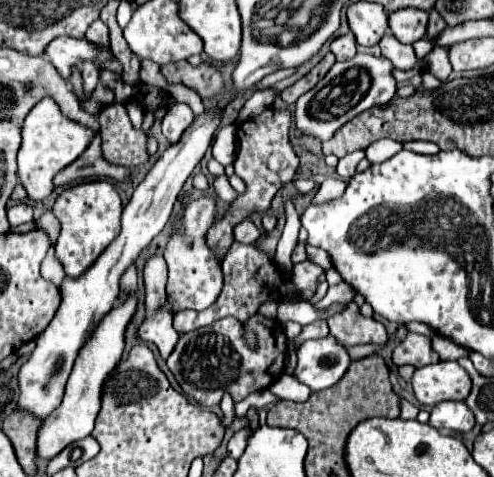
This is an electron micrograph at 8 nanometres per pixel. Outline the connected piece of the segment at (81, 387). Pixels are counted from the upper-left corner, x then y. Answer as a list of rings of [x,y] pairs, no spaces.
[[[128,296],[126,300],[118,302],[98,324],[86,346],[76,358],[74,370],[70,374],[70,380],[66,384],[66,394],[62,404],[46,418],[42,420],[42,426],[38,430],[38,442],[36,442],[36,456],[44,460],[52,460],[62,452],[68,444],[82,440],[90,436],[94,430],[94,420],[98,416],[98,408],[102,402],[102,380],[106,380],[108,372],[112,372],[114,364],[122,358],[124,352],[124,330],[130,322],[130,318],[136,312],[136,296]]]

